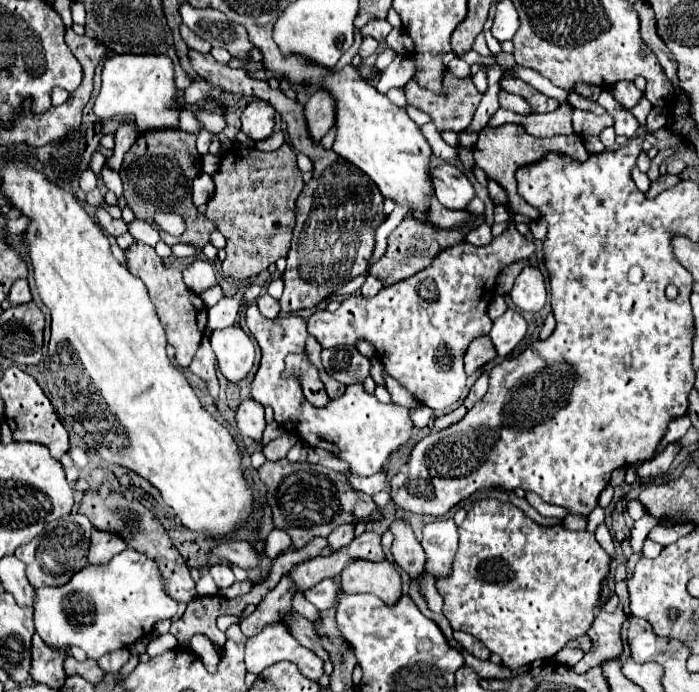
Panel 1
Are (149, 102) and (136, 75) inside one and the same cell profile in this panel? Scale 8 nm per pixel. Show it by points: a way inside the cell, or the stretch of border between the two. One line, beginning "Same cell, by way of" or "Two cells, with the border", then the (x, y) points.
Same cell, by way of (152, 97)

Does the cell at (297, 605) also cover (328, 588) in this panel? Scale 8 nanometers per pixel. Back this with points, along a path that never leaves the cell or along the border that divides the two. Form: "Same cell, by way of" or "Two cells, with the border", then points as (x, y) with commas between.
Two cells, with the border (303, 592), (303, 595), (307, 598), (307, 600), (309, 600), (313, 605), (315, 605), (315, 607), (320, 612)

